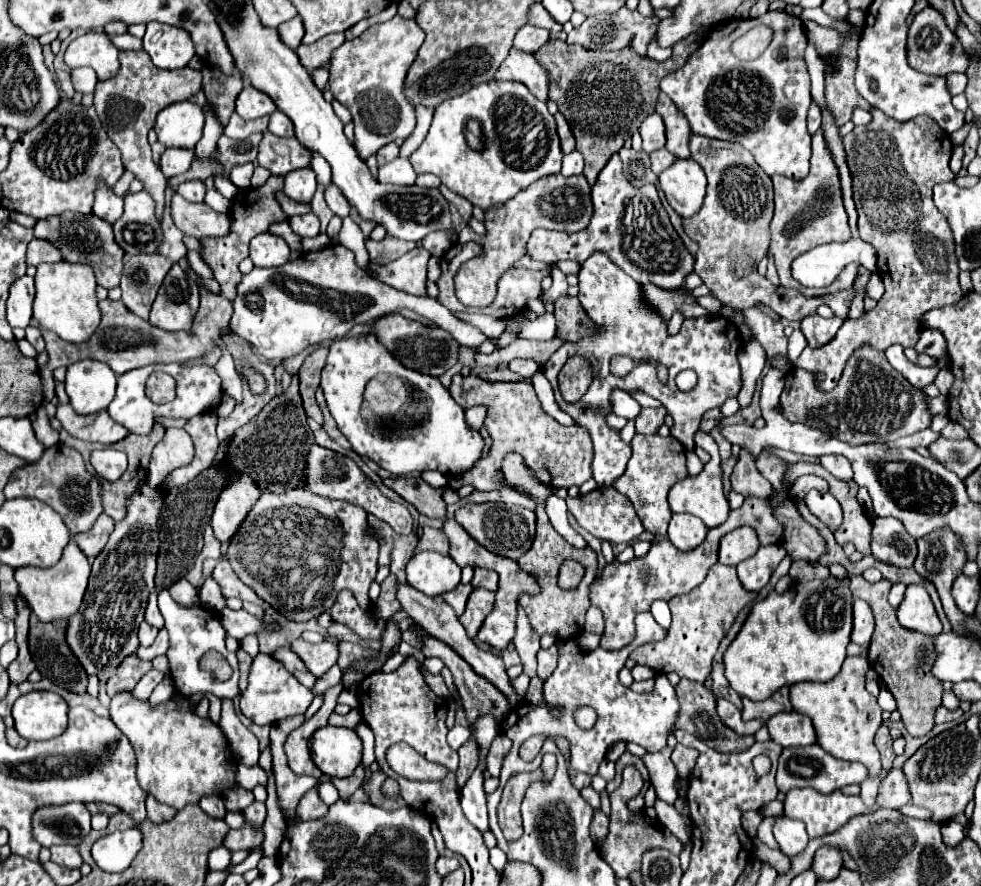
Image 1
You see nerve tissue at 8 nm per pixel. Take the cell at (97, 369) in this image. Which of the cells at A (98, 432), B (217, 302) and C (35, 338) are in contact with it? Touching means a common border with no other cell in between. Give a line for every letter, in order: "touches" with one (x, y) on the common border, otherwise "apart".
A: touches (84, 414)
B: touches (96, 360)
C: apart

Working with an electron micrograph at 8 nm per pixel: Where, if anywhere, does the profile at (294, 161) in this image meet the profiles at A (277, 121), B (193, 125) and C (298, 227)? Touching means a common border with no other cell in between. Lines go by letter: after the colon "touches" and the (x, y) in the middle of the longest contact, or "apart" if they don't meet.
A: touches (279, 136)
B: apart
C: apart

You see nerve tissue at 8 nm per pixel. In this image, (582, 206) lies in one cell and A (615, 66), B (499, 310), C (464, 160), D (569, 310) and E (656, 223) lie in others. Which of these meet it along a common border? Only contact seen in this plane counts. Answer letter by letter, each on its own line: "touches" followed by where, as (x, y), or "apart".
A: touches (586, 179)
B: touches (496, 290)
C: touches (522, 190)
D: apart
E: touches (562, 230)

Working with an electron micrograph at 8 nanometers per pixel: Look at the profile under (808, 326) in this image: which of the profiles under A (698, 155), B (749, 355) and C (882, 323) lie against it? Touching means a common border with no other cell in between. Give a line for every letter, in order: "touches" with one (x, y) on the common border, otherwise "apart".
A: touches (807, 316)
B: apart
C: touches (829, 341)

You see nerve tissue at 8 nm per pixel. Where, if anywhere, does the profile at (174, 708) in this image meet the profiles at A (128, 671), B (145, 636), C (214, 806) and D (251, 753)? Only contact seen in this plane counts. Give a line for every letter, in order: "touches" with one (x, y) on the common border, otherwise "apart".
A: touches (120, 692)
B: apart
C: touches (208, 794)
D: touches (227, 743)

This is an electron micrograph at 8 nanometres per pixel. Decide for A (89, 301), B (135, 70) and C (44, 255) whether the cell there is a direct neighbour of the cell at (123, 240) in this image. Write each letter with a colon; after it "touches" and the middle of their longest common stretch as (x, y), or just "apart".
A: apart
B: touches (154, 203)
C: apart

